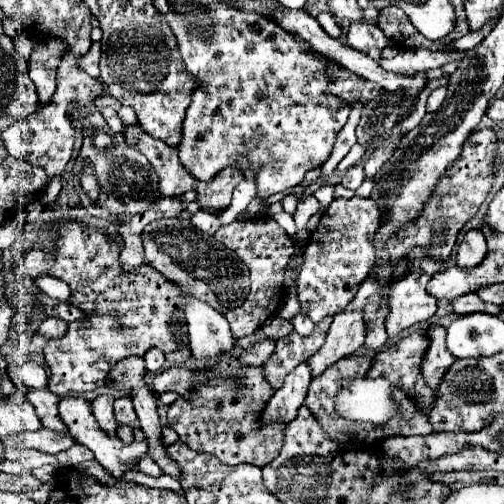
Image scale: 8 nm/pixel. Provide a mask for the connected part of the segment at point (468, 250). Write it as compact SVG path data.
M467 231L463 243L459 245L459 253L457 253L457 265L463 269L471 269L477 267L487 255L487 243L485 243L485 235L481 231Z

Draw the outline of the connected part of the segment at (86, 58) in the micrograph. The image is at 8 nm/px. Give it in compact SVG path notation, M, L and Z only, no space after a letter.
M93 42L91 43L91 47L89 47L89 51L77 61L80 69L91 77L99 77L100 75L100 59L101 59L101 43Z

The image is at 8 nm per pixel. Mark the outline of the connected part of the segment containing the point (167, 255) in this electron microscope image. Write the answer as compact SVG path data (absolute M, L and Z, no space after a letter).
M159 219L149 223L141 239L145 247L145 261L171 283L185 287L187 293L219 309L221 313L243 305L251 287L249 267L215 237L187 227L181 219Z

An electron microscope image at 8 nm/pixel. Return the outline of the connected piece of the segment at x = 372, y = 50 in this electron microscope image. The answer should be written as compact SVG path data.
M367 19L361 21L351 21L349 25L349 33L347 33L347 43L357 49L363 51L365 55L373 57L375 61L381 59L381 51L387 45L385 35L381 33L381 29L377 29L377 25L373 25Z

